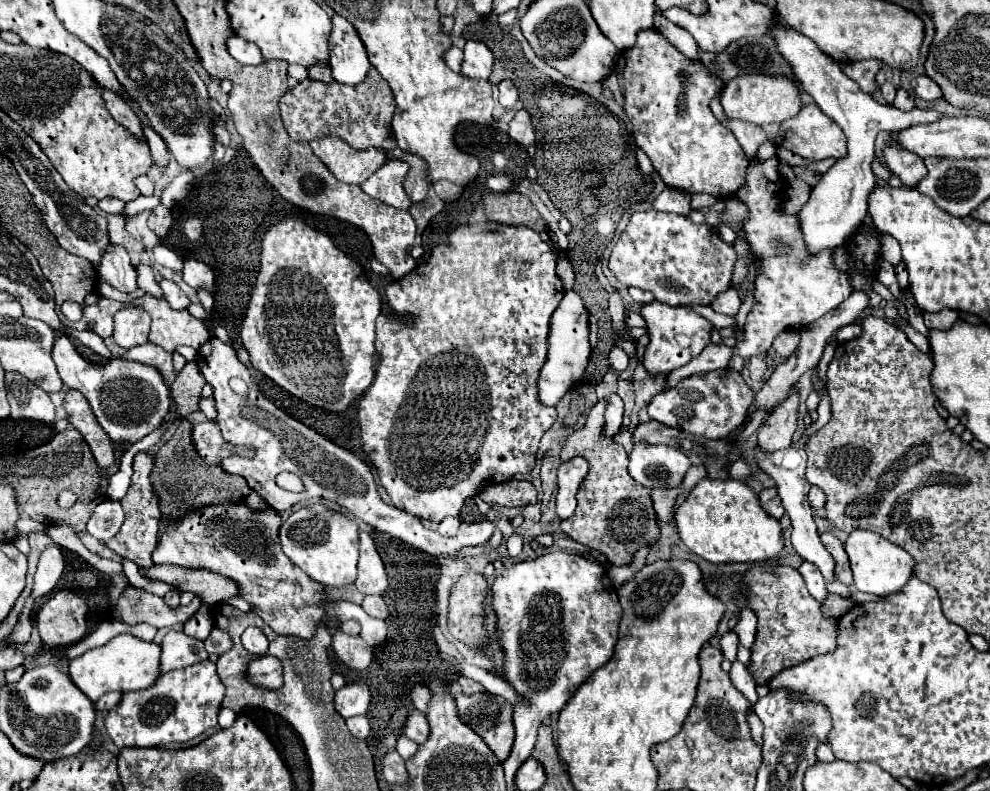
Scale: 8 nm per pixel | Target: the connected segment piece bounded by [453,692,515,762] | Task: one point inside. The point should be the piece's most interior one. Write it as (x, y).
(488, 715)

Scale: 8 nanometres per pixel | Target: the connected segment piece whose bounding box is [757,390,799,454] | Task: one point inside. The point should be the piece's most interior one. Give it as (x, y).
(776, 433)

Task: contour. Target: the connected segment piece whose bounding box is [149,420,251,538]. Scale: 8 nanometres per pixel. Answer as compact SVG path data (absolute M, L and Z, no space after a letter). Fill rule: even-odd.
M183 420L179 428L175 430L173 438L161 446L161 450L155 454L155 464L149 474L153 492L159 498L159 510L161 510L161 522L159 522L159 538L167 528L183 518L187 512L197 512L205 506L225 504L225 502L241 502L251 488L247 486L247 480L237 474L227 474L219 466L207 466L195 452L191 444L191 422Z

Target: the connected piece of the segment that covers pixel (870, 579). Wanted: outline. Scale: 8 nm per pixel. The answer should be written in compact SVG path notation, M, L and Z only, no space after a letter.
M853 530L845 542L845 552L849 554L855 586L861 592L885 598L901 592L903 586L913 578L913 568L915 568L913 556L879 534L867 530Z

